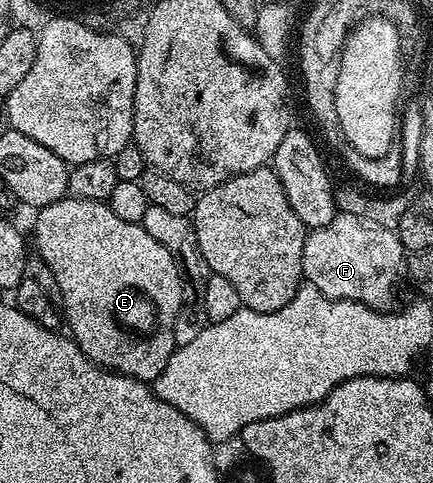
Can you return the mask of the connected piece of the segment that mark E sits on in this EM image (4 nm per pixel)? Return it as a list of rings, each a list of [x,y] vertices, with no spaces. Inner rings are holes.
[[[63,197],[57,199],[52,205],[41,208],[37,215],[38,220],[34,223],[34,239],[32,235],[32,243],[33,246],[34,243],[38,246],[35,247],[36,253],[48,265],[48,269],[52,269],[52,277],[56,277],[56,282],[60,285],[60,292],[63,298],[61,310],[64,312],[64,323],[70,326],[71,332],[69,331],[69,334],[74,342],[78,344],[78,348],[92,362],[105,370],[116,371],[120,375],[138,379],[147,385],[153,384],[154,379],[160,377],[160,373],[164,373],[164,365],[168,365],[168,357],[172,357],[174,352],[176,346],[174,342],[174,326],[176,325],[176,317],[180,313],[184,302],[184,275],[178,266],[178,262],[172,257],[172,253],[168,253],[168,249],[164,249],[164,245],[160,245],[160,241],[155,241],[142,228],[141,223],[124,221],[121,217],[116,217],[116,213],[112,213],[109,202],[97,203],[87,199]]]

